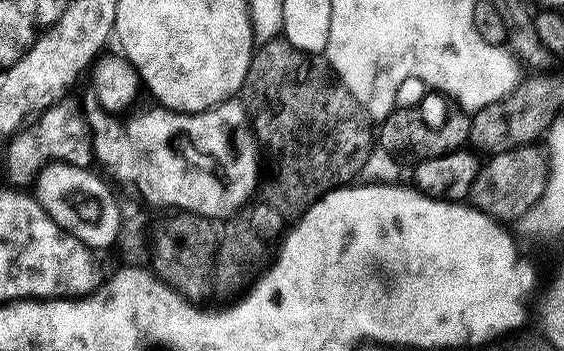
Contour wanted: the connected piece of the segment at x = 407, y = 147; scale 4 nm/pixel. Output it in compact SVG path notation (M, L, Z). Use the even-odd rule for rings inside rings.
M426 94L415 108L395 107L394 111L381 121L381 147L386 148L391 155L397 158L407 156L410 162L440 158L449 152L465 149L468 144L470 124L448 124L452 118L454 101L441 94Z

